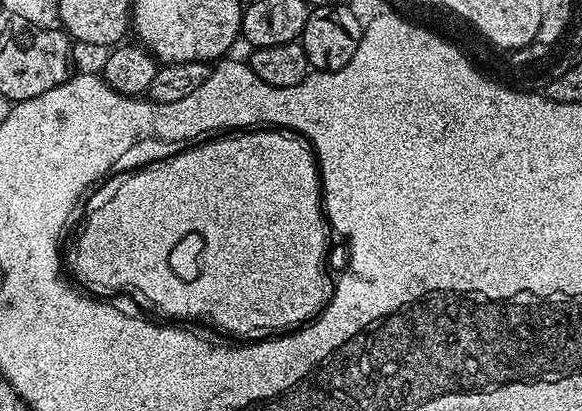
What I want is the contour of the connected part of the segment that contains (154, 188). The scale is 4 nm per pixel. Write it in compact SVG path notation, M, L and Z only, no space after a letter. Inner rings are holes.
M253 128L248 132L233 132L228 136L217 136L214 142L202 141L200 144L190 145L175 154L171 158L164 158L162 162L153 162L149 166L142 166L139 170L126 173L121 179L109 180L109 190L105 190L105 202L101 202L101 210L97 210L97 198L93 198L93 206L89 206L89 226L85 226L85 234L81 234L81 246L77 246L77 254L73 254L73 266L77 266L77 274L81 275L86 285L92 286L93 290L108 293L117 290L117 287L136 286L142 293L155 296L157 302L174 314L203 314L205 317L213 318L214 322L220 322L237 333L253 332L262 330L268 326L288 325L308 318L309 314L321 307L325 294L328 293L328 281L323 272L323 256L325 255L325 230L321 222L326 218L323 209L323 195L321 193L321 175L317 169L316 157L304 138L292 133L282 132L277 128ZM203 228L207 232L223 232L221 236L227 236L223 240L223 250L215 252L213 258L219 260L221 256L227 256L231 264L227 266L205 266L205 273L200 281L195 284L187 284L181 288L175 298L167 298L167 290L163 290L163 282L156 277L165 276L165 254L167 254L167 242L169 238L179 238L185 230Z

